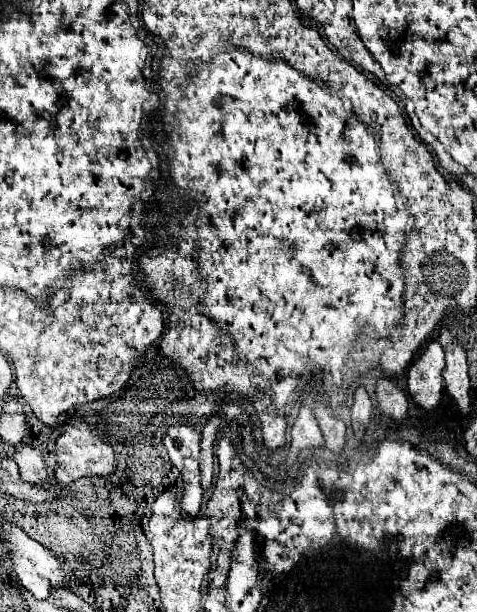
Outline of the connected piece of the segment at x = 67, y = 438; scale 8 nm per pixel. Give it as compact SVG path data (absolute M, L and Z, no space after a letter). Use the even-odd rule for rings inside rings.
M71 419L64 426L64 434L58 438L56 444L56 482L66 488L70 486L74 480L90 476L90 478L98 478L98 476L112 476L116 472L116 452L110 444L106 444L94 430L90 430L90 426L83 420Z

